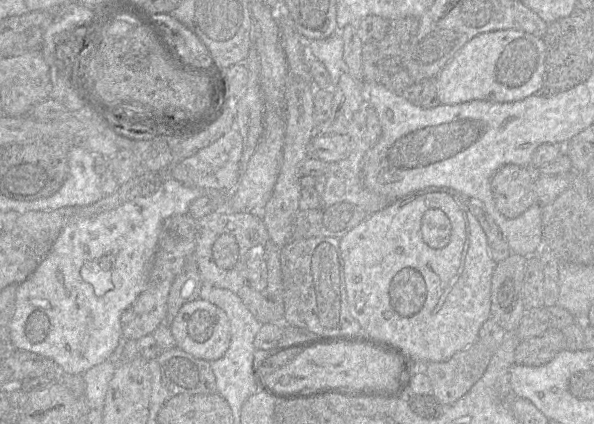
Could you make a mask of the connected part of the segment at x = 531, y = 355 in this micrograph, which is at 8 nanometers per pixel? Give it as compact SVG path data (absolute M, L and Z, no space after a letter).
M549 327L539 336L519 341L514 353L514 365L539 367L552 361L566 348L560 329Z

